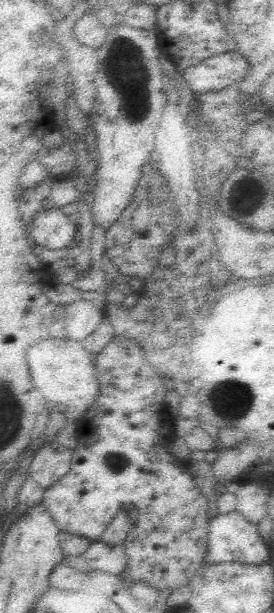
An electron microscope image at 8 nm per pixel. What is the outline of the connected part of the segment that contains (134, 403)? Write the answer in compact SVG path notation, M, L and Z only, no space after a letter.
M115 335L113 339L109 341L109 345L94 358L94 362L96 367L95 375L97 383L99 383L99 395L97 395L97 399L92 399L92 401L87 404L87 412L84 414L84 419L77 425L69 438L70 444L72 445L70 470L56 483L46 488L42 504L49 513L51 513L51 517L55 520L55 523L62 532L90 539L94 544L98 544L101 541L101 535L111 523L115 513L117 513L120 508L130 508L134 513L134 523L133 529L129 531L129 535L127 535L125 541L123 541L127 558L129 558L127 569L125 569L122 574L124 575L125 585L133 582L147 582L147 584L151 584L151 586L159 589L159 591L166 596L179 596L185 592L183 585L187 585L191 577L205 566L204 555L208 550L209 520L215 504L197 487L191 472L188 470L186 463L187 456L181 453L176 447L179 427L171 409L172 397L170 385L151 368L151 365L147 364L146 354L143 350L133 339Z

